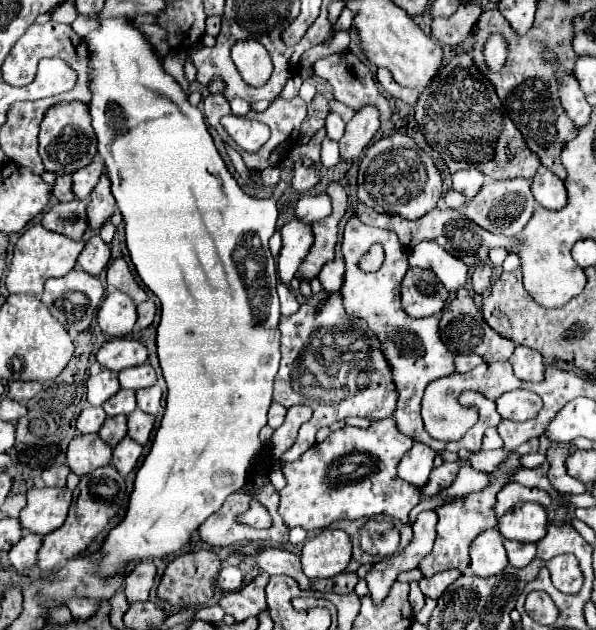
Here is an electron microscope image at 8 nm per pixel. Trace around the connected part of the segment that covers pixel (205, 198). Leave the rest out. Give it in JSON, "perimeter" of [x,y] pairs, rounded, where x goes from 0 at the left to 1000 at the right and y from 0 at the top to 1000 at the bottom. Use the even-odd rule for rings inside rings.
{"perimeter":[[[178,29],[164,32],[164,44],[154,48],[141,63],[148,70],[151,83],[151,184],[154,184],[154,200],[164,219],[164,244],[174,254],[178,276],[188,289],[188,308],[198,321],[198,330],[208,343],[211,356],[211,387],[218,397],[218,410],[228,422],[228,432],[235,444],[268,473],[272,483],[272,508],[265,514],[265,568],[268,568],[268,584],[272,597],[282,613],[282,629],[279,629],[279,651],[268,670],[268,679],[262,686],[262,695],[255,702],[252,721],[242,727],[238,740],[228,749],[228,765],[225,765],[225,781],[218,784],[218,800],[211,810],[208,825],[188,838],[171,863],[171,892],[168,892],[168,914],[191,914],[208,905],[208,898],[221,889],[248,889],[248,886],[275,886],[285,879],[295,879],[309,863],[319,860],[319,851],[332,835],[369,803],[376,794],[406,775],[416,759],[419,759],[419,743],[426,740],[426,730],[433,727],[440,705],[436,705],[436,683],[446,676],[446,657],[456,641],[456,613],[460,613],[460,597],[466,590],[470,578],[470,524],[466,524],[466,508],[470,508],[470,483],[466,483],[466,467],[463,467],[463,416],[453,403],[450,381],[463,368],[463,346],[466,346],[466,330],[463,330],[463,311],[450,317],[423,314],[406,305],[393,279],[383,273],[372,248],[366,244],[359,222],[346,203],[342,181],[329,168],[315,162],[312,146],[302,140],[302,133],[272,108],[272,92],[262,86],[258,73],[248,67],[248,60],[221,38],[221,29]]]}

